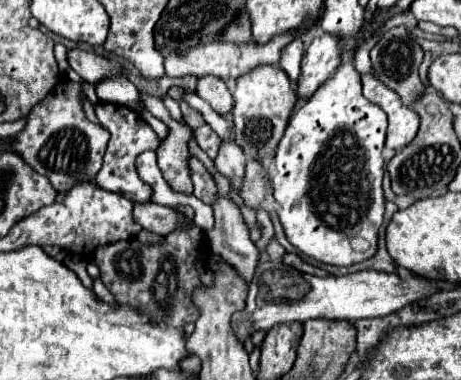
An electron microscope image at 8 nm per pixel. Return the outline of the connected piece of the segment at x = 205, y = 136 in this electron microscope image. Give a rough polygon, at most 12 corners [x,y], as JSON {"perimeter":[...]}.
{"perimeter":[[208,124],[194,132],[196,142],[215,160],[221,139]]}

